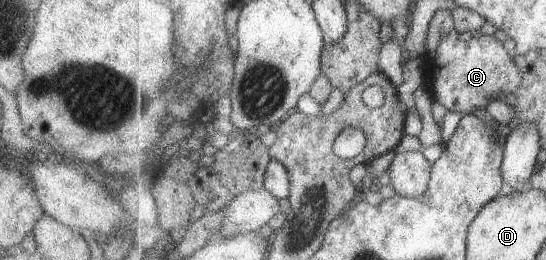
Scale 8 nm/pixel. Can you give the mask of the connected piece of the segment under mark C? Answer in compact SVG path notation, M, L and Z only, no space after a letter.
M452 29L438 43L433 64L423 59L423 79L433 100L442 103L449 111L459 112L463 116L473 115L476 110L485 110L490 101L518 90L523 74L514 56L493 34Z

